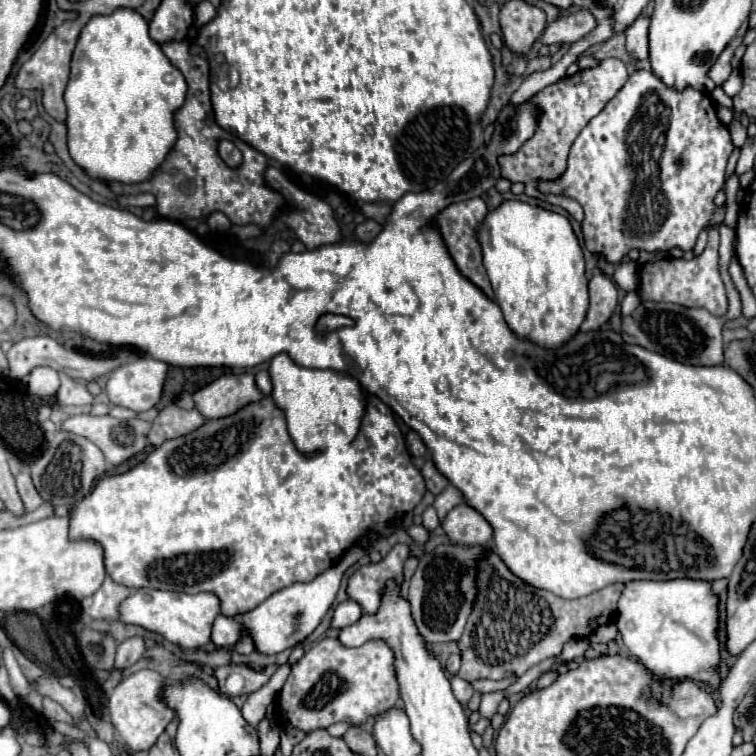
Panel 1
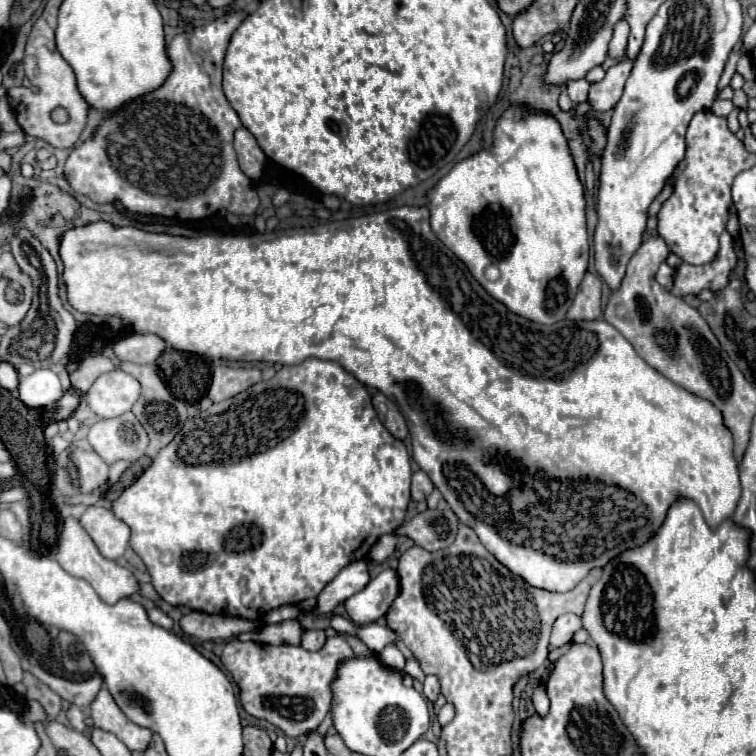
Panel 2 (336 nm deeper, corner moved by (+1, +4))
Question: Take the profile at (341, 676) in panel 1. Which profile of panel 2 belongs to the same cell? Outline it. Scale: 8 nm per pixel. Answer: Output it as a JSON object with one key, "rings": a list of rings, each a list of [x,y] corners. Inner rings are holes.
{"rings":[[[343,636],[327,638],[327,644],[319,652],[309,652],[301,646],[269,646],[261,642],[231,640],[225,644],[221,662],[239,686],[239,698],[255,718],[263,718],[285,736],[305,736],[323,722],[333,704],[333,682],[337,680],[337,666],[343,660],[353,658],[355,652]]]}

